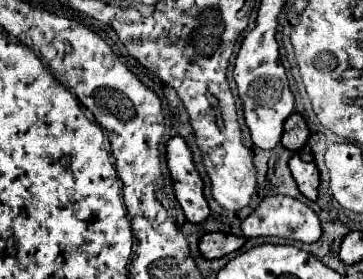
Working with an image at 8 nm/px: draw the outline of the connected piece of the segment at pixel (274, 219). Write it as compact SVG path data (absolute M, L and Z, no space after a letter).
M274 195L266 197L254 213L242 223L242 235L244 237L260 237L260 235L272 235L272 237L282 237L282 239L294 239L302 243L314 243L320 239L322 229L320 229L320 219L318 215L300 203L298 199L286 197L286 195Z

